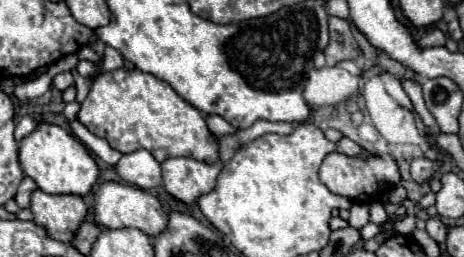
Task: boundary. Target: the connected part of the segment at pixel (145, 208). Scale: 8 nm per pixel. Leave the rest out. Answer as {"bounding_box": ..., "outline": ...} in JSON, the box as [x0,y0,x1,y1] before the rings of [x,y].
{"bounding_box":[94,181,168,235],"outline":[[[104,181],[96,189],[96,193],[94,193],[94,219],[96,219],[96,225],[100,225],[100,227],[108,227],[108,229],[134,227],[146,235],[158,235],[168,225],[168,215],[154,195],[146,193],[144,189],[138,189],[132,185],[122,185],[116,181]]]}

